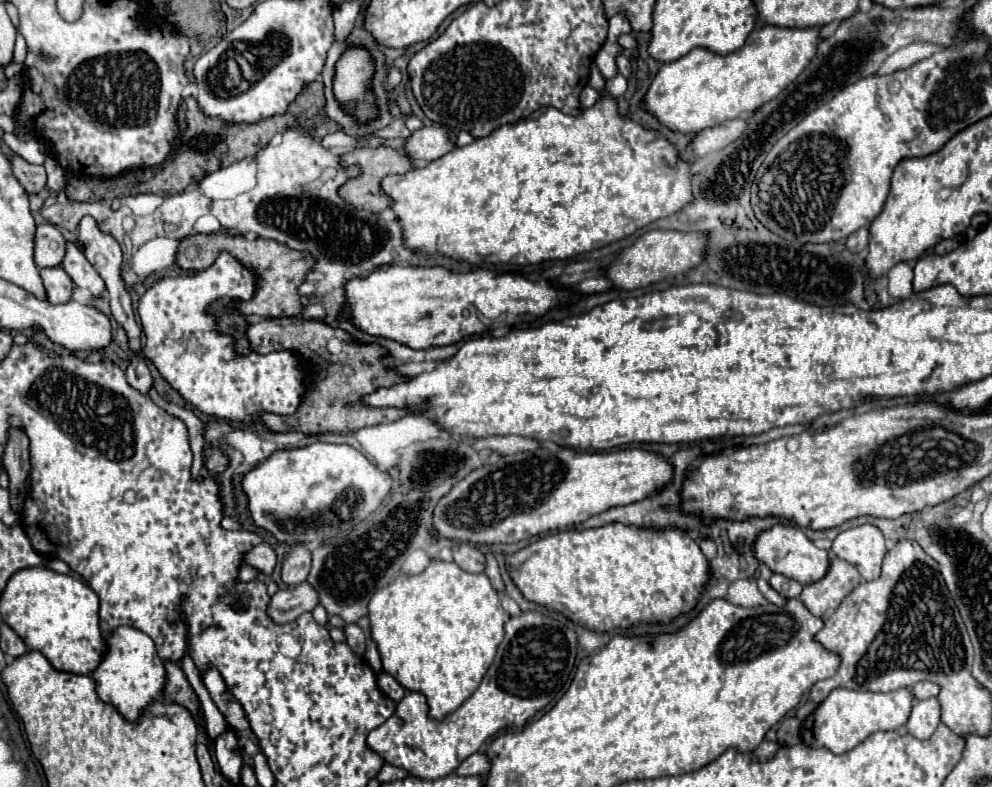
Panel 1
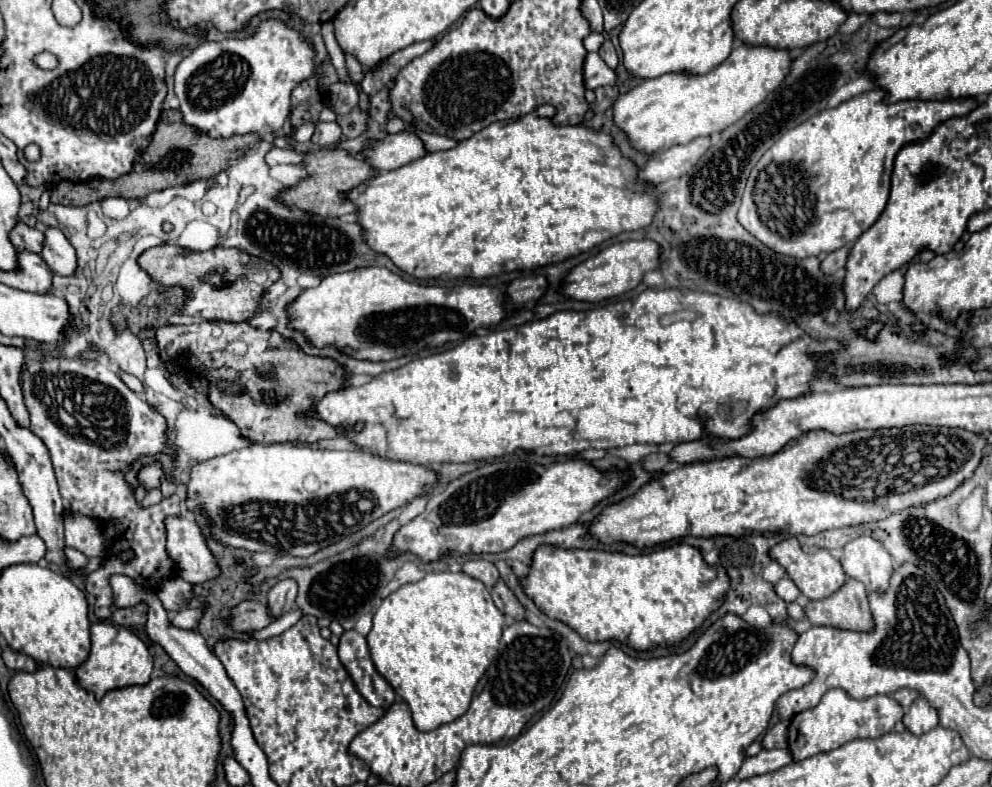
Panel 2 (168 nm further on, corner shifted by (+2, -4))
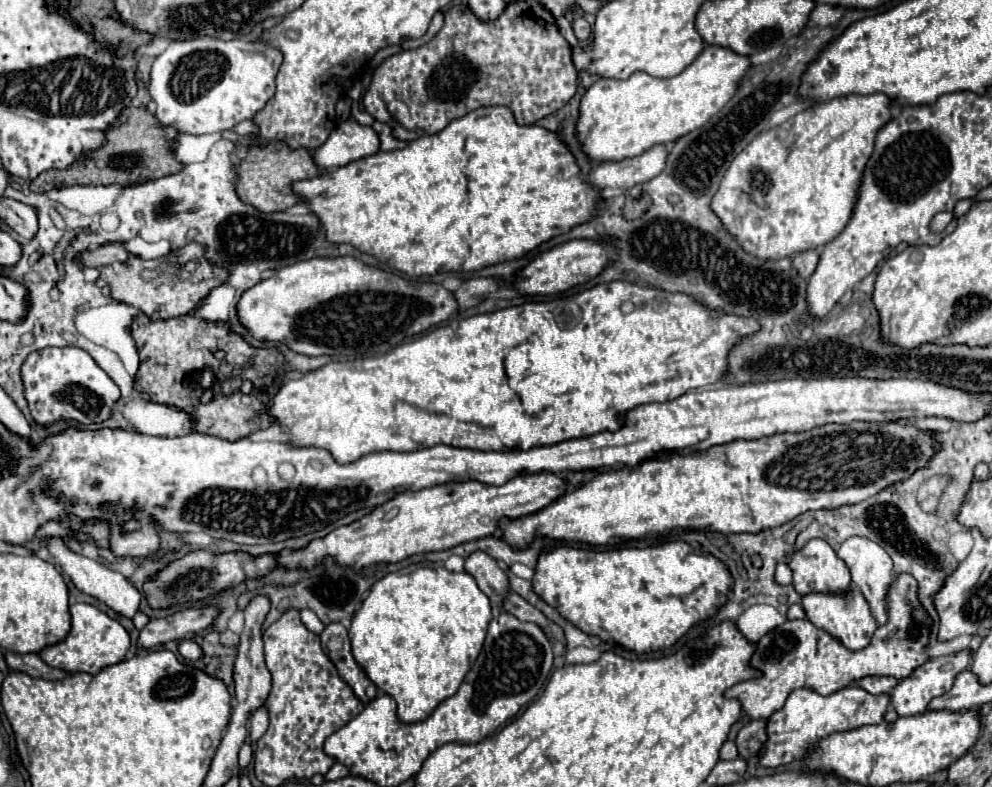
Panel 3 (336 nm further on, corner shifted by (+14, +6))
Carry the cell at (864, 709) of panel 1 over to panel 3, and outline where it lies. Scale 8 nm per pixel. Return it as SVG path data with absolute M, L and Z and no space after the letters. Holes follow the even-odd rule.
M847 686L843 690L837 690L829 696L821 696L815 690L801 688L789 694L785 706L777 710L767 720L767 742L761 752L761 766L765 768L777 768L781 764L789 764L793 760L801 760L801 756L807 754L807 750L821 738L827 738L833 732L853 730L865 724L879 724L885 716L885 710L889 706L887 694L869 694L867 690L859 686Z

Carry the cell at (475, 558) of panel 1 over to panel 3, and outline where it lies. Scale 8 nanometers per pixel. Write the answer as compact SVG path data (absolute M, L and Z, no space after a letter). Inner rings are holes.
M473 552L465 558L465 572L469 572L477 586L489 596L491 604L501 606L503 598L507 594L509 582L507 582L507 574L499 568L499 564L487 556L485 552Z

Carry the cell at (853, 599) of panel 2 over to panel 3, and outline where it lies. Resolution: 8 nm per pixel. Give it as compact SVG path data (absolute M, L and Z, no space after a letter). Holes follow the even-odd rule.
M849 588L847 592L811 592L801 598L801 606L805 616L821 630L839 638L849 650L861 650L871 642L871 636L877 628L877 622L871 614L869 602L857 588Z

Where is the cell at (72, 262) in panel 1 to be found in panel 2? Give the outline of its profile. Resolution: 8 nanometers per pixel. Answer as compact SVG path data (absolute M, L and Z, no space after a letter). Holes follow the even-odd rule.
M47 228L45 232L45 244L41 250L41 258L47 262L47 266L61 274L61 276L69 276L69 272L73 272L73 268L77 268L77 258L73 252L73 246L69 244L69 240L65 240L63 232L59 228Z

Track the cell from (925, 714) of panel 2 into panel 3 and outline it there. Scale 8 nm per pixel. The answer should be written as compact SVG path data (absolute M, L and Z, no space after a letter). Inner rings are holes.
M963 650L963 652L957 652L955 656L941 656L941 658L931 658L927 664L919 666L909 678L901 680L893 692L891 692L891 704L895 708L895 712L899 716L915 716L915 714L923 714L929 706L929 702L935 698L935 696L941 696L945 692L951 690L953 686L953 680L957 676L957 672L965 670L969 666L969 652Z

